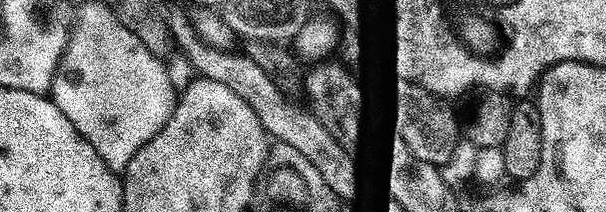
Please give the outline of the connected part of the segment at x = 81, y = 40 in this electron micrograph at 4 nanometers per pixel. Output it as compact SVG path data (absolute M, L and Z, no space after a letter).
M121 20L105 34L98 22L82 22L71 33L70 41L54 73L54 83L49 88L54 103L60 108L67 121L74 126L78 135L92 146L96 156L106 165L107 170L125 171L126 166L156 136L166 122L176 101L176 90L170 87L156 55L145 46L138 35L124 25Z

